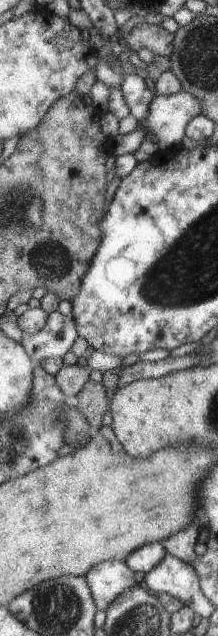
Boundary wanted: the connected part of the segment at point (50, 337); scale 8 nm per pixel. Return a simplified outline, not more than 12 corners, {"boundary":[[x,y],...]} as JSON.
{"boundary":[[57,310],[20,343],[35,363],[60,358],[78,337],[72,317]]}

